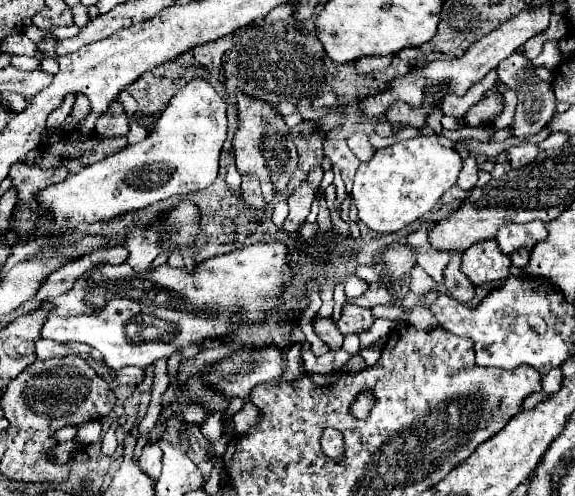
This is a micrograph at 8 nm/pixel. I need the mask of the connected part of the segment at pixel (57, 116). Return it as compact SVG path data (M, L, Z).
M69 94L64 98L64 102L59 108L51 112L46 121L47 128L60 128L62 123L66 120L71 112L72 106L75 102L76 95Z

